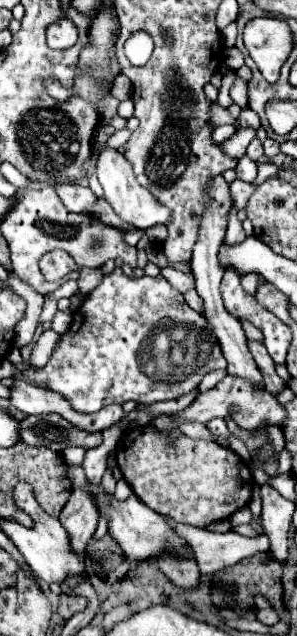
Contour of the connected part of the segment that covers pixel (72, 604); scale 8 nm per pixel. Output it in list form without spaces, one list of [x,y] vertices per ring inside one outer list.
[[[60,593],[60,603],[58,603],[58,613],[68,619],[72,613],[82,611],[86,607],[86,597],[80,595],[70,595],[70,593]]]

